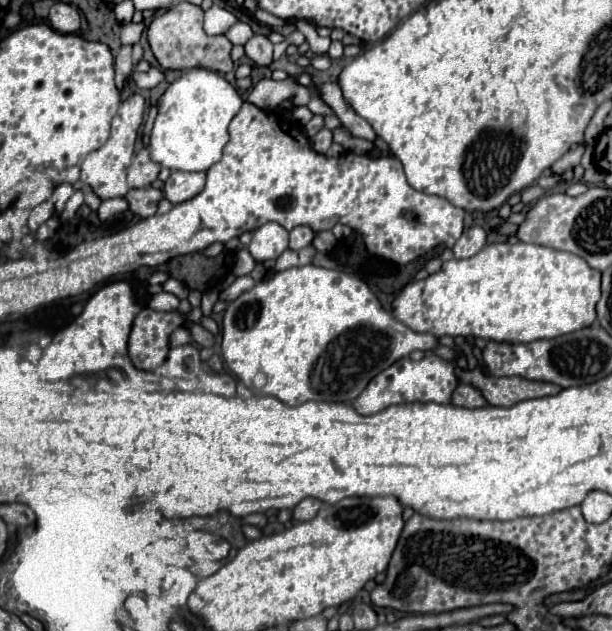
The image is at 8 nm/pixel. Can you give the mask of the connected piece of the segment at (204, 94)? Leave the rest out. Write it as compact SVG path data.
M191 69L175 79L159 99L159 113L153 123L153 131L149 135L149 153L155 163L167 169L177 171L207 171L213 163L217 163L223 155L223 147L229 141L229 123L243 107L243 99L237 89L219 73L207 69Z

